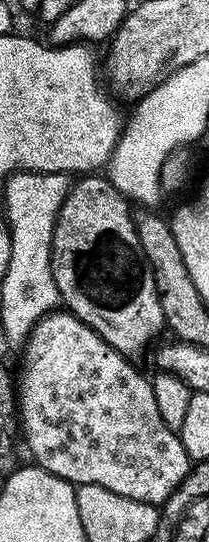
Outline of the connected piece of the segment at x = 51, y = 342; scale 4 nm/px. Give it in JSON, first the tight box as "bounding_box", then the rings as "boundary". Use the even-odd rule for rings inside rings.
{"bounding_box":[16,310,192,506],"boundary":[[[55,310],[53,312],[49,312],[47,316],[43,320],[40,321],[39,324],[30,332],[30,339],[26,341],[24,345],[24,351],[26,353],[22,356],[22,376],[20,372],[20,379],[16,384],[16,408],[20,413],[20,432],[21,435],[26,435],[26,444],[30,447],[30,452],[34,455],[33,463],[37,465],[37,467],[43,468],[44,470],[48,470],[52,474],[56,474],[61,478],[61,480],[66,480],[69,484],[79,485],[79,484],[95,484],[96,486],[104,486],[104,490],[112,490],[112,494],[120,494],[124,498],[132,498],[136,502],[140,502],[141,504],[152,504],[155,506],[162,506],[162,503],[165,502],[166,499],[169,498],[170,495],[173,494],[174,491],[177,490],[178,487],[181,486],[182,483],[186,480],[186,475],[190,472],[190,467],[192,467],[192,461],[190,456],[184,450],[184,446],[180,442],[180,438],[178,437],[177,431],[173,428],[169,428],[168,425],[164,422],[164,418],[160,418],[160,410],[156,410],[156,394],[152,394],[152,383],[149,379],[145,380],[144,377],[138,373],[137,363],[131,362],[127,357],[121,356],[119,352],[112,347],[108,342],[104,342],[104,338],[100,338],[100,334],[96,334],[96,330],[92,330],[87,324],[84,322],[80,322],[80,318],[76,318],[69,310]]]}

